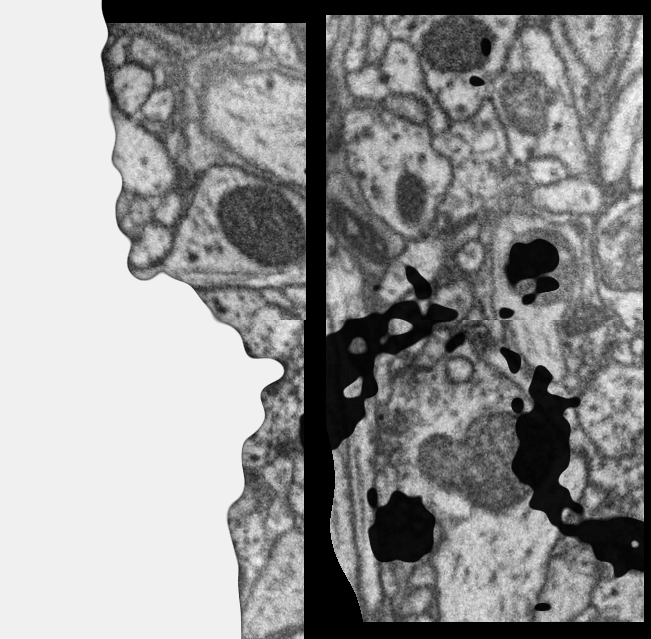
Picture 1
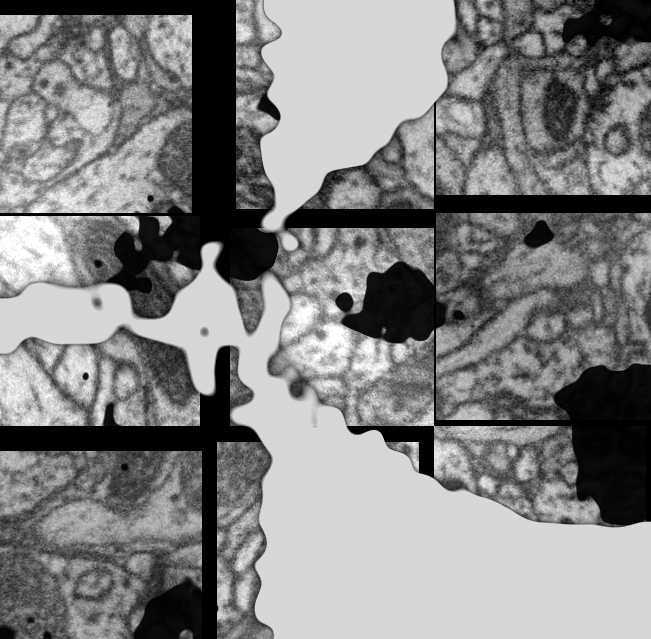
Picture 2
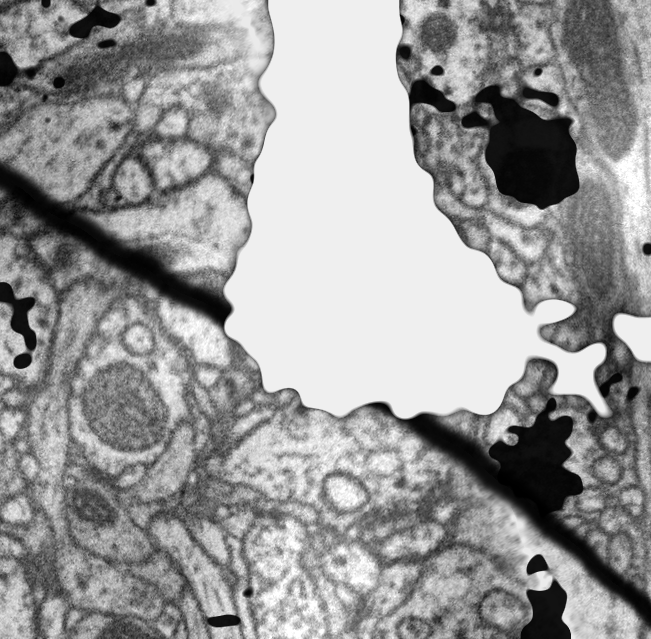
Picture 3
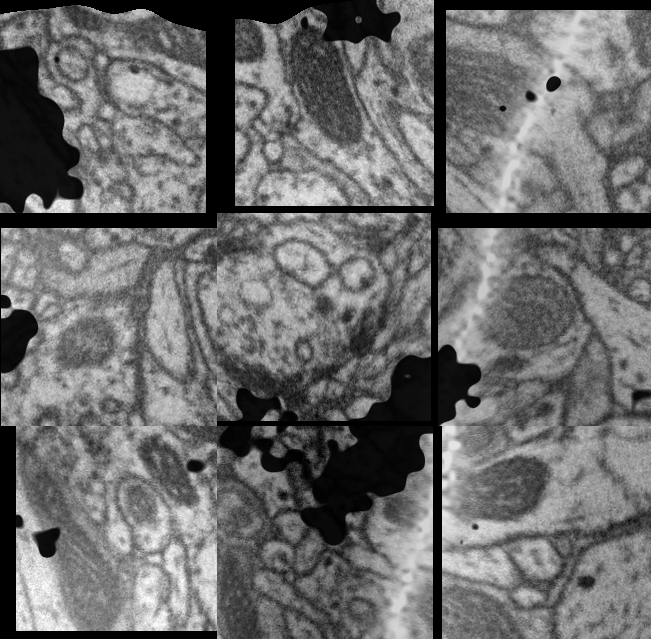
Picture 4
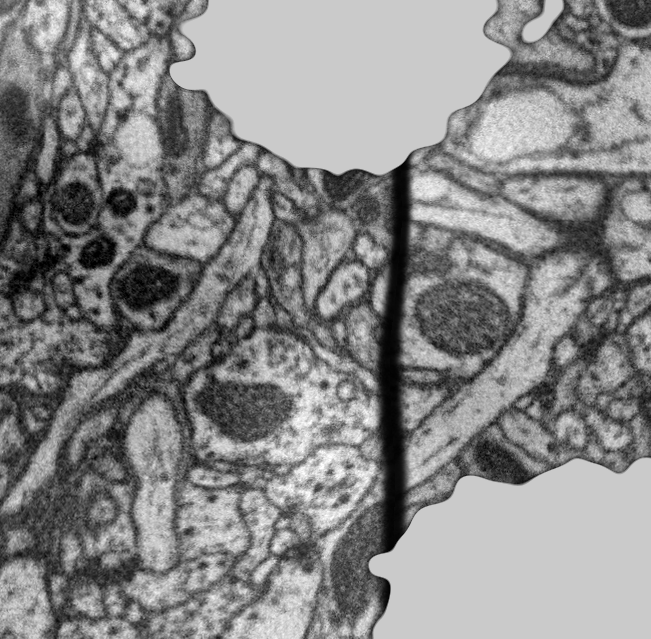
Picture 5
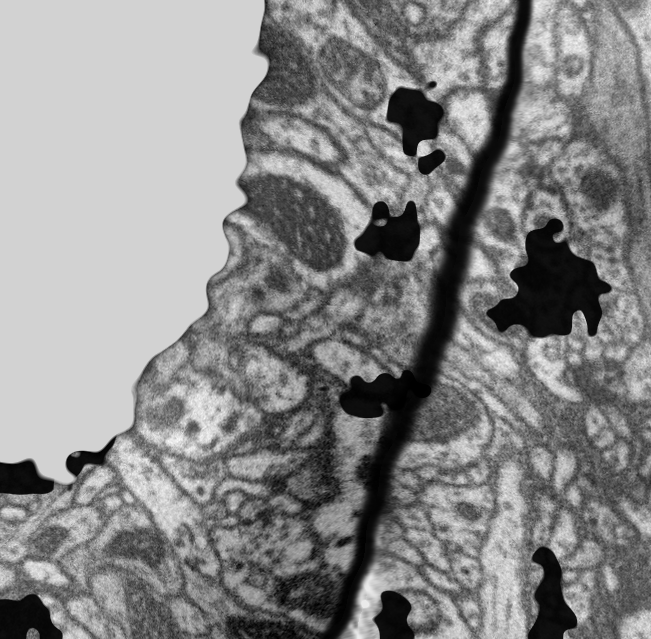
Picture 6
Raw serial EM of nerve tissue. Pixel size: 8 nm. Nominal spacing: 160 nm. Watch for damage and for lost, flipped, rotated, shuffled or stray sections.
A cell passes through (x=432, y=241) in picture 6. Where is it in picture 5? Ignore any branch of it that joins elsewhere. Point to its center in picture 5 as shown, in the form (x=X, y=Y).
(x=323, y=244)

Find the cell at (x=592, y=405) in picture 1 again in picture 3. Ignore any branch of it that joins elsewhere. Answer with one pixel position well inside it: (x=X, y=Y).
(x=383, y=427)

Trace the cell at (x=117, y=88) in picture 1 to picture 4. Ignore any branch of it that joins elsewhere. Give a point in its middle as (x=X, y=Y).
(x=490, y=564)

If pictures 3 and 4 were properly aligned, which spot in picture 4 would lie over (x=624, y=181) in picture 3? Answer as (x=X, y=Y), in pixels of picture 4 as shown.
(x=59, y=615)

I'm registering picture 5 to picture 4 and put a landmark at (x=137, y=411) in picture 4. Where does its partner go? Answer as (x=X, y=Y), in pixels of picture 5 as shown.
(x=119, y=312)

